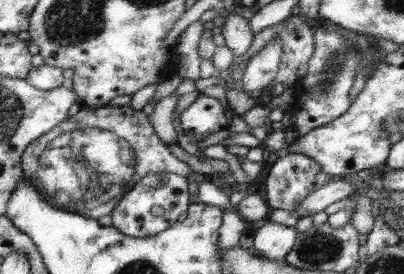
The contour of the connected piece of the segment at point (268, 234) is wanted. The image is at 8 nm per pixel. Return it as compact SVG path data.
M267 221L253 236L253 250L265 258L285 258L297 243L297 234L295 227Z

